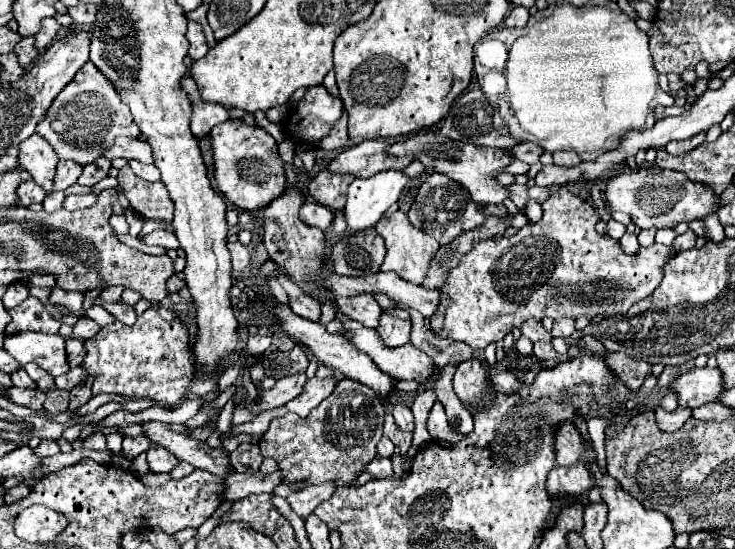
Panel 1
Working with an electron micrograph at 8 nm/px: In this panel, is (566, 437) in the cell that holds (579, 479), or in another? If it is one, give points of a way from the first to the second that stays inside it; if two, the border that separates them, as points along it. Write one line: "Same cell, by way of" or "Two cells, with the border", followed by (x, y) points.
Two cells, with the border (556, 466), (570, 467), (573, 466), (573, 463), (580, 462)

